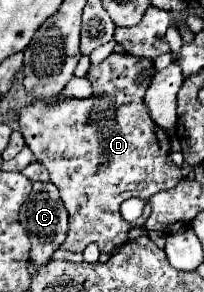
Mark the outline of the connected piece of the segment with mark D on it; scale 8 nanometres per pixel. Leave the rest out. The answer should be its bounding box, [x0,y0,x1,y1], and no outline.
[19,52,183,254]

